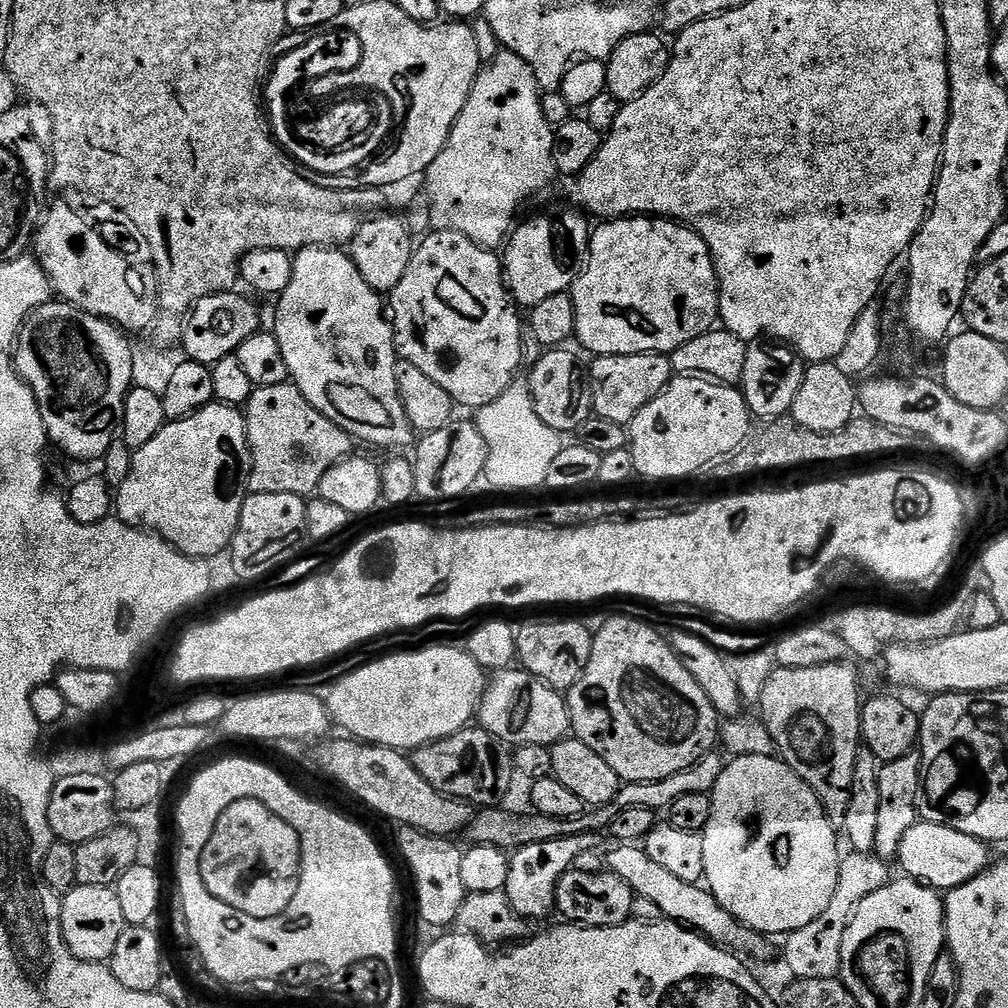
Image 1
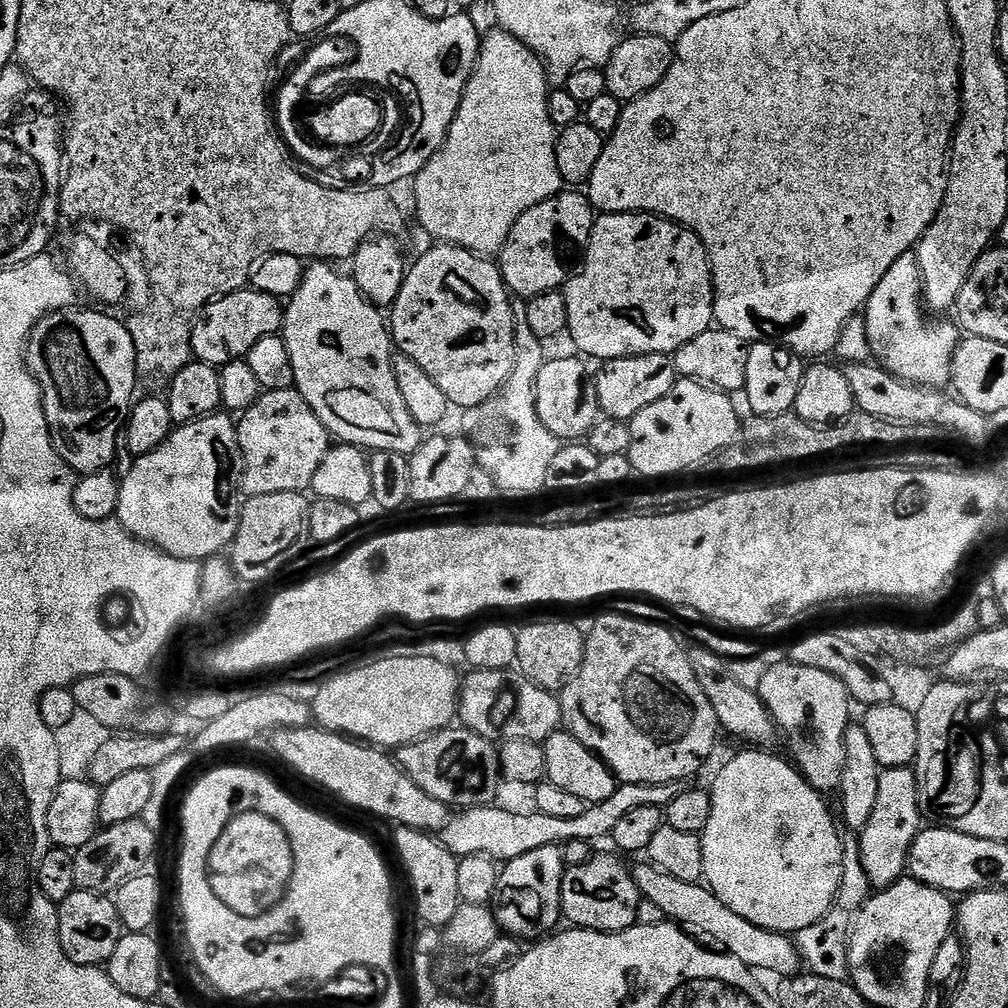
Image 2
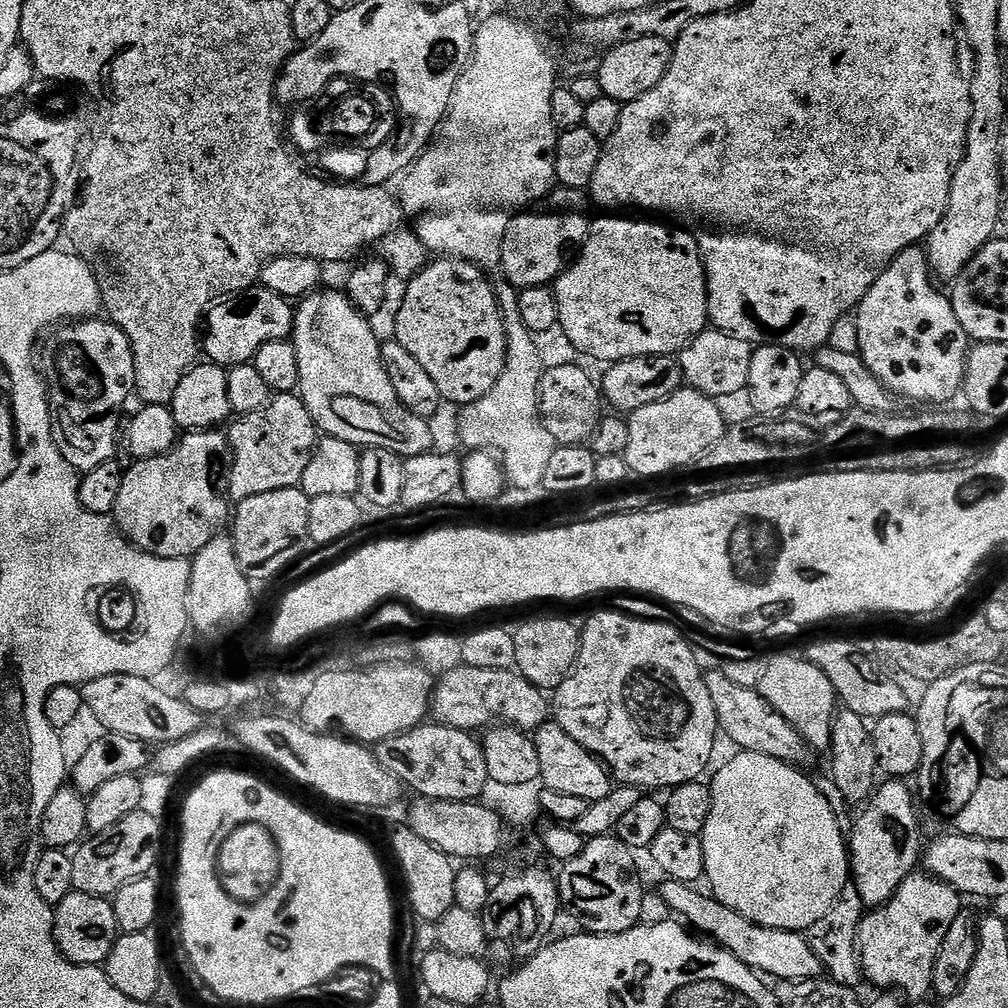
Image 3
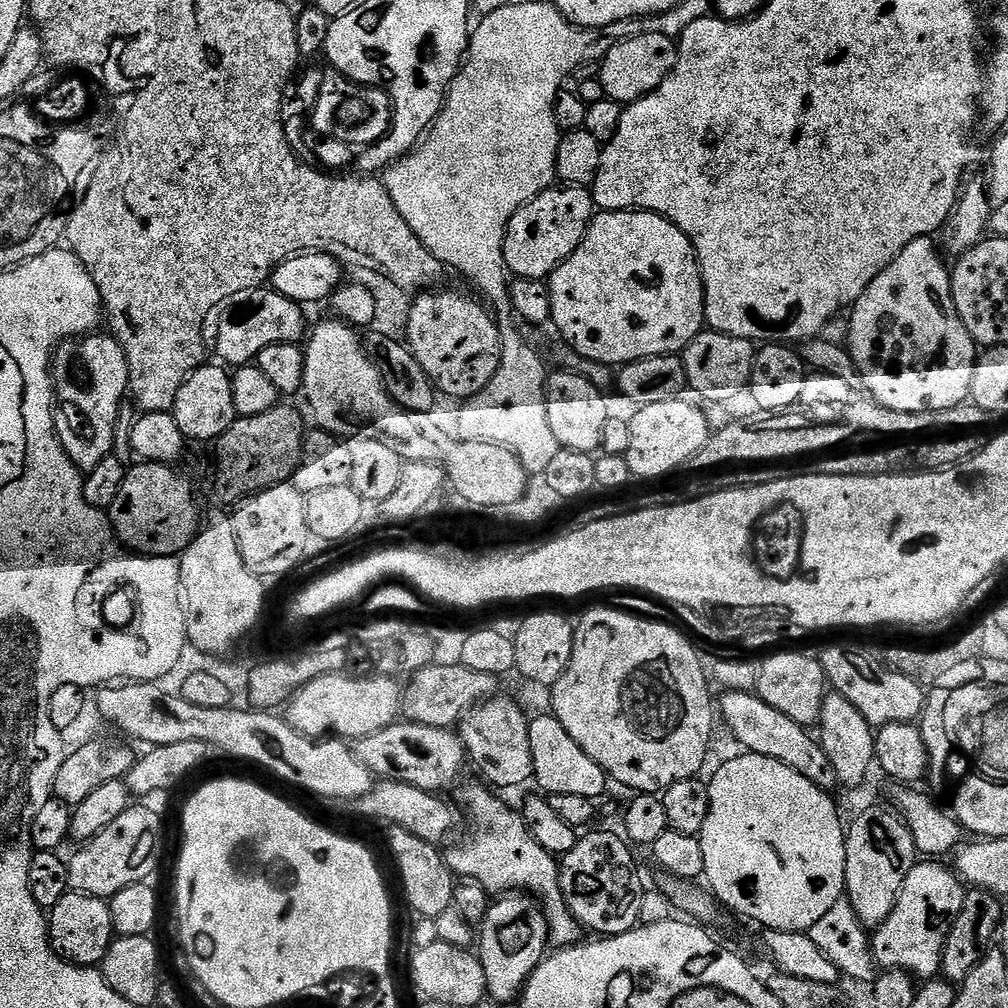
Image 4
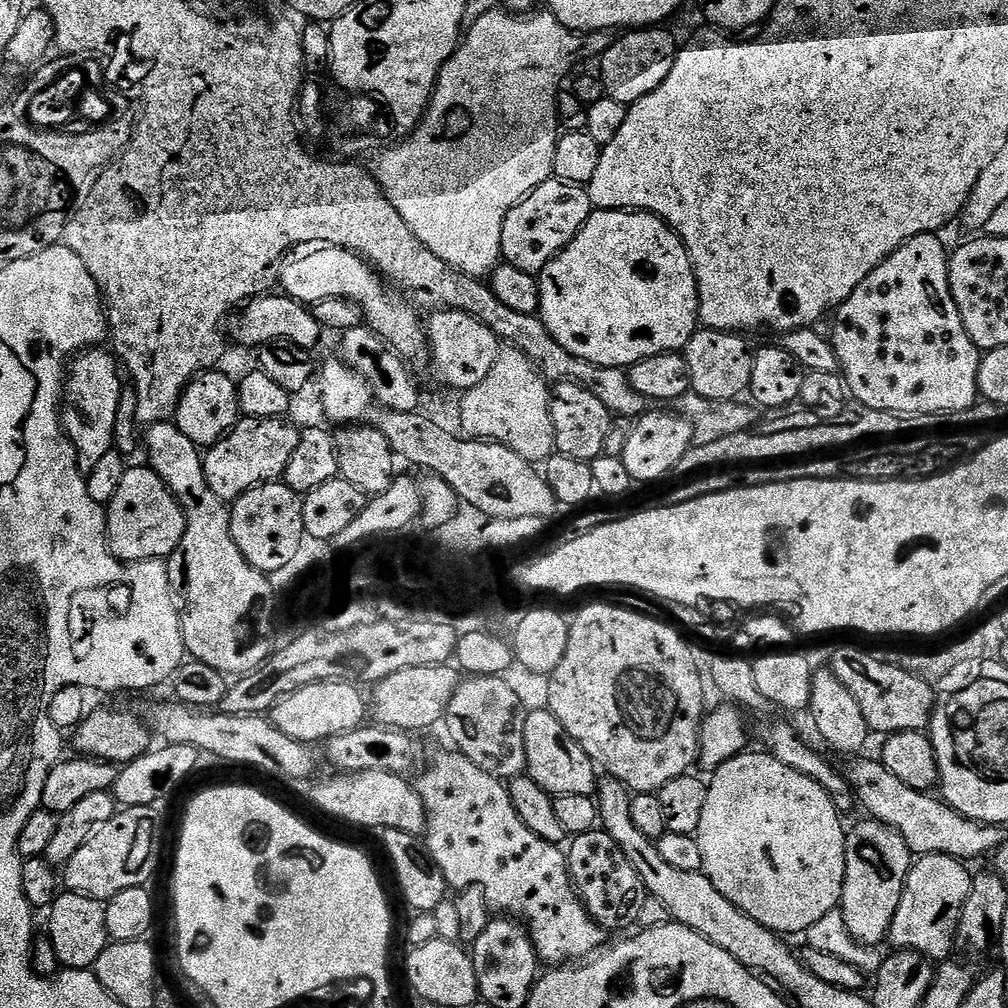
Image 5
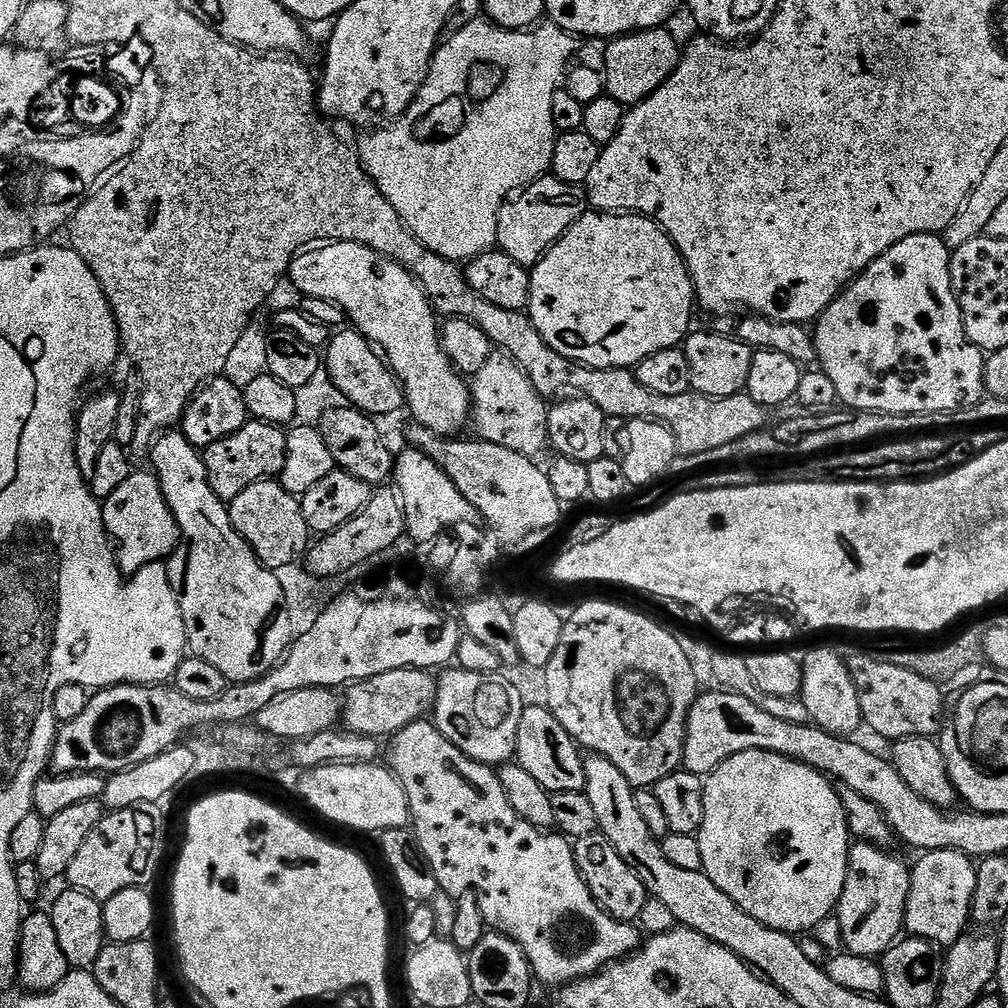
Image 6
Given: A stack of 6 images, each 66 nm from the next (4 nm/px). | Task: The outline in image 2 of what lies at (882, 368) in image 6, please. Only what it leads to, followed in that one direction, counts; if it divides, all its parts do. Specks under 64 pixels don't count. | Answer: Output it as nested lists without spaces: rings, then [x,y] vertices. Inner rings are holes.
[[[915,251],[902,254],[902,258],[886,270],[886,278],[874,286],[874,294],[870,294],[862,315],[866,322],[866,334],[870,337],[870,350],[875,363],[881,368],[899,380],[920,384],[923,388],[943,389],[951,381],[954,354],[961,342],[962,332],[951,319],[933,318],[926,311]]]

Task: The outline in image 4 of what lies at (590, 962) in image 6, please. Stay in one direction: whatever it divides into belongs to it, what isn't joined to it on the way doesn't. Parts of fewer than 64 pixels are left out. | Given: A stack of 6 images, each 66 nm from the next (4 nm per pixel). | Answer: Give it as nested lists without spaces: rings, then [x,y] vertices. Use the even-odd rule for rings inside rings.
[[[487,783],[468,784],[460,792],[460,804],[462,816],[469,820],[468,824],[468,841],[460,844],[457,848],[447,849],[446,859],[448,868],[457,877],[464,880],[476,880],[490,894],[515,893],[519,890],[521,893],[527,893],[539,901],[543,909],[545,918],[548,920],[548,935],[551,943],[556,946],[571,946],[581,943],[582,929],[576,921],[575,916],[566,906],[562,886],[560,885],[560,865],[557,857],[551,856],[538,842],[534,842],[534,834],[526,826],[523,815],[516,812],[504,800],[499,800],[497,793],[493,791]]]

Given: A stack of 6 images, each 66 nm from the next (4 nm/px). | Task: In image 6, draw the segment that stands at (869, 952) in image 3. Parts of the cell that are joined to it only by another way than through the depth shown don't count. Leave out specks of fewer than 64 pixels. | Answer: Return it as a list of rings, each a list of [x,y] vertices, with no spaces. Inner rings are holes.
[[[934,850],[925,852],[921,860],[911,865],[910,894],[906,898],[904,932],[909,937],[928,940],[930,943],[947,950],[960,936],[969,931],[974,902],[974,882],[976,864],[973,857],[965,852]]]

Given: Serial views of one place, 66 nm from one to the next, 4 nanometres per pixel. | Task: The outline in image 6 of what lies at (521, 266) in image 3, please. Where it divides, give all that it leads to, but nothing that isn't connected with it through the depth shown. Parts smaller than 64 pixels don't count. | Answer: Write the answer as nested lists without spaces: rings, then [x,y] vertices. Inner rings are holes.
[[[545,174],[539,180],[532,181],[515,198],[505,200],[501,206],[496,231],[499,251],[531,270],[549,252],[556,240],[562,238],[564,231],[584,216],[585,211],[586,196],[583,191],[551,174]]]

